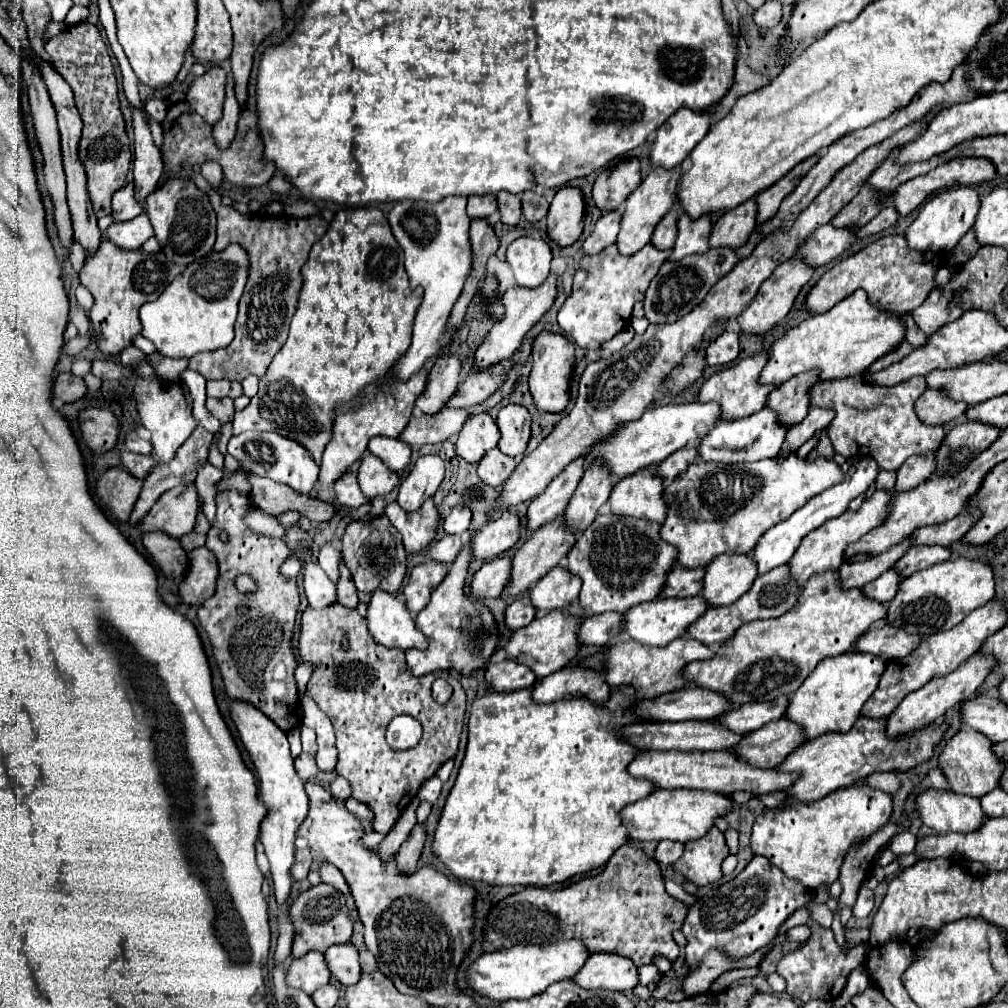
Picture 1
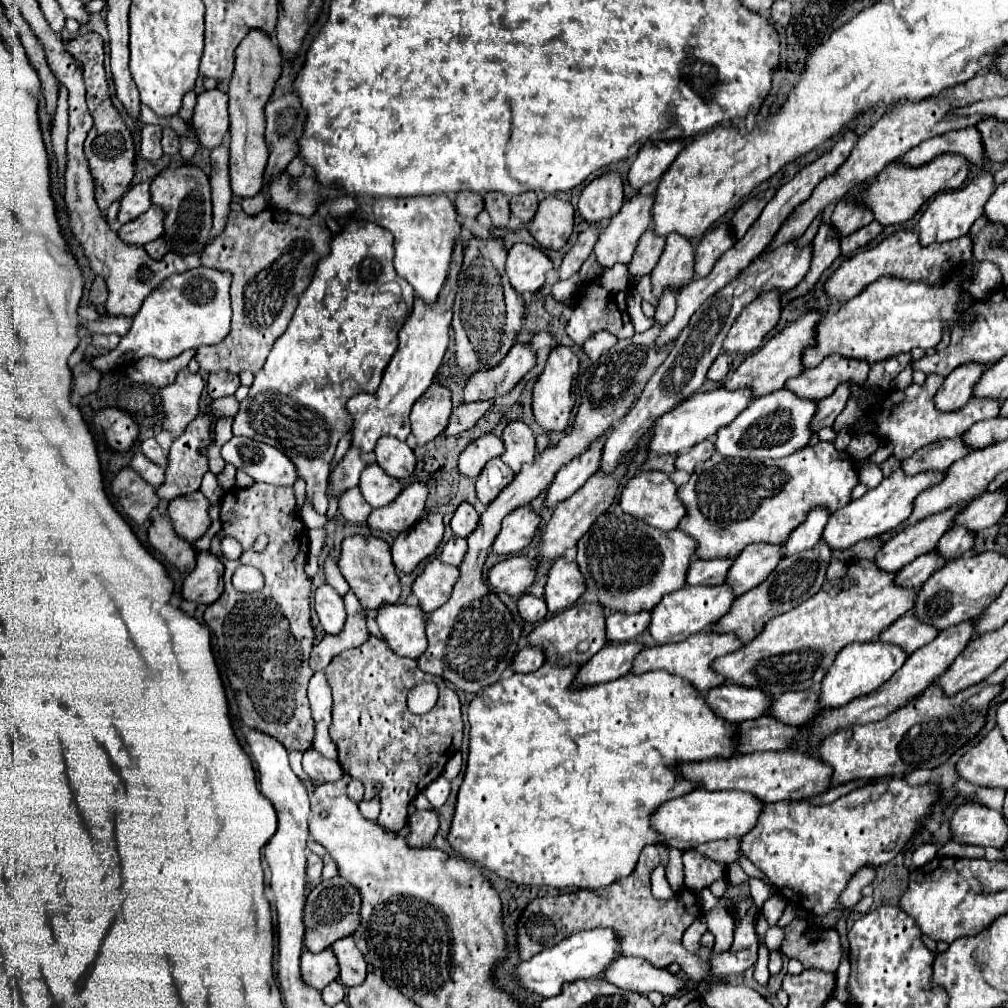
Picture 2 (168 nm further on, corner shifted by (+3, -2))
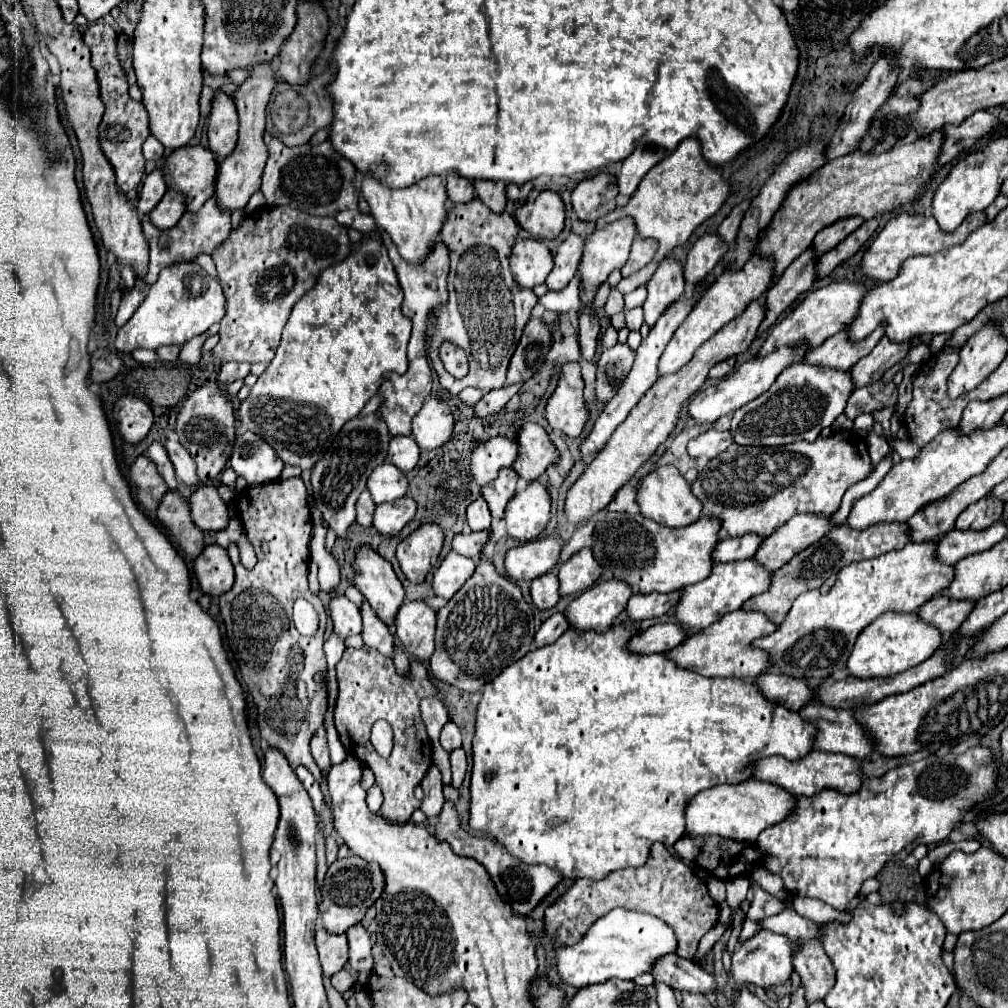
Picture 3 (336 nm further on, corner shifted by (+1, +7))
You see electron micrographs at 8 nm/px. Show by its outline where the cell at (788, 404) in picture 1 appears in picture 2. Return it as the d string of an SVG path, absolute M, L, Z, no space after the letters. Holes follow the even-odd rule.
M828 356L828 358L824 358L816 368L812 368L812 370L808 370L808 372L802 372L800 376L788 380L788 382L786 382L786 388L788 388L790 392L794 392L798 398L818 402L818 400L822 400L824 396L832 394L834 388L836 388L838 384L842 384L842 382L852 380L852 382L856 382L856 384L864 384L866 378L868 378L868 370L870 370L868 364L856 364L854 360L840 360L840 356Z

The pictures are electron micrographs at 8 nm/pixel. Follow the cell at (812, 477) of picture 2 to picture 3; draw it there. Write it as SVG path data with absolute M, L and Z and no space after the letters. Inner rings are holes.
M836 431L830 437L818 437L812 443L796 441L782 447L734 445L706 463L698 479L692 483L692 493L704 503L704 513L712 513L722 519L722 535L738 537L746 533L756 533L768 537L796 513L806 511L814 511L816 515L836 513L846 489L866 479L872 471L874 467L868 455L866 441L854 431Z

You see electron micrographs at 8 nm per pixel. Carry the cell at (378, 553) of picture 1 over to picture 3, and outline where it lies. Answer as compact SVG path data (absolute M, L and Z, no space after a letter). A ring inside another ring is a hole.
M362 547L354 561L354 585L376 611L378 619L392 625L404 599L404 587L392 565L370 547Z

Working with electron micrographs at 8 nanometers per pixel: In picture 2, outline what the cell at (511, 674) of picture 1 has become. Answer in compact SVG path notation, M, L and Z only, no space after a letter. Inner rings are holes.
M524 648L514 656L510 668L516 674L530 674L536 672L536 668L540 668L542 664L544 656L540 656L540 648Z

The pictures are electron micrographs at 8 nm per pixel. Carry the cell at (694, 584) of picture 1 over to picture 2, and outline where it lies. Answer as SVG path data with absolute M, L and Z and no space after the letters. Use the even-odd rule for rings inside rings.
M694 558L690 562L688 574L686 574L686 584L688 586L722 584L730 564L732 564L732 560L700 560L700 558Z

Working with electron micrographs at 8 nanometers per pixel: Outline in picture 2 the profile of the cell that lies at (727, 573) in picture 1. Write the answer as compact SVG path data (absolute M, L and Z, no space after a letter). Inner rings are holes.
M752 544L744 548L742 554L734 558L734 564L730 566L726 574L726 586L736 594L744 594L752 590L756 584L760 584L772 568L782 560L780 546L770 544Z

